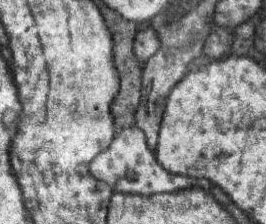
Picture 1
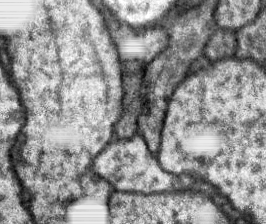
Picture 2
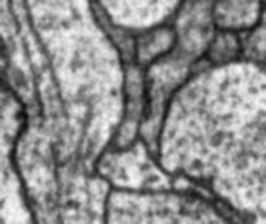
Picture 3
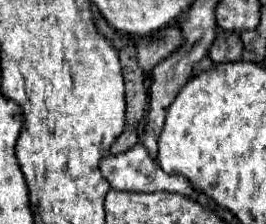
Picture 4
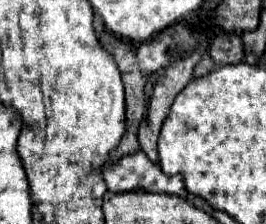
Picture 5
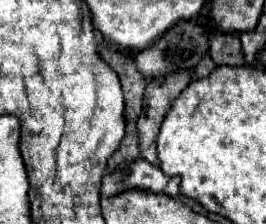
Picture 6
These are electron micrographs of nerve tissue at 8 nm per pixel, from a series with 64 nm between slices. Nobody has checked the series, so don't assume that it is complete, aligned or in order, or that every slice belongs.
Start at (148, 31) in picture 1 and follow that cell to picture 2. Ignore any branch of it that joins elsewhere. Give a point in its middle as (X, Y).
(153, 40)

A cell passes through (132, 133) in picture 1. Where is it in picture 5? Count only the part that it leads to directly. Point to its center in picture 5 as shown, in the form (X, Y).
(132, 173)

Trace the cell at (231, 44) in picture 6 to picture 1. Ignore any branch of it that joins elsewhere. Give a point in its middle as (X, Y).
(218, 46)

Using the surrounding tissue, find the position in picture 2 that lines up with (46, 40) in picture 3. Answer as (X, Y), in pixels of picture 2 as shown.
(46, 40)

